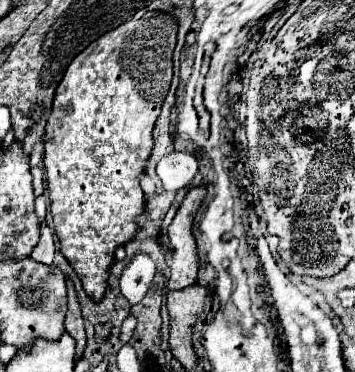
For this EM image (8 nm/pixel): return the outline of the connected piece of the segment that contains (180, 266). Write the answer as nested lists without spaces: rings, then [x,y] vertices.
[[[204,186],[190,188],[172,224],[168,226],[168,238],[170,238],[170,246],[166,252],[166,264],[170,268],[170,278],[166,284],[168,290],[182,290],[196,284],[196,278],[198,278],[196,254],[198,252],[196,252],[194,236],[192,236],[192,222],[204,196],[206,196]]]

